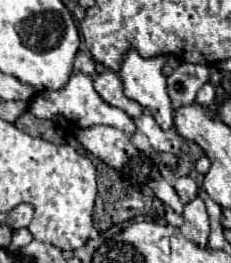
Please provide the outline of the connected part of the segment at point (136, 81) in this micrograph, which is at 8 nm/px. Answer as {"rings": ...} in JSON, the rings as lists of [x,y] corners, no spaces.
{"rings":[[[130,50],[120,68],[120,78],[124,82],[124,92],[128,98],[148,108],[162,130],[174,128],[174,108],[168,96],[166,76],[162,76],[162,66],[166,56],[156,56],[150,60],[140,58]]]}

